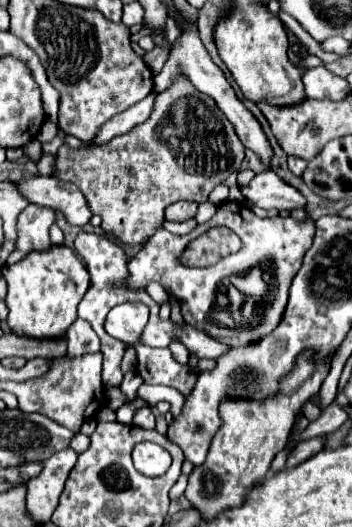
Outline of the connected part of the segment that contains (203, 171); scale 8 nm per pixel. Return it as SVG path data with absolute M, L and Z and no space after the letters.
M180 76L166 92L158 94L152 116L144 124L136 126L132 132L112 138L110 142L104 142L100 146L62 146L56 154L54 176L64 182L72 182L80 190L84 190L90 210L102 216L102 228L108 234L114 234L126 244L138 244L146 242L162 226L166 206L178 200L188 200L196 204L206 202L208 194L232 172L236 172L242 160L244 146L236 136L234 126L218 110L212 98L200 94L184 76Z

